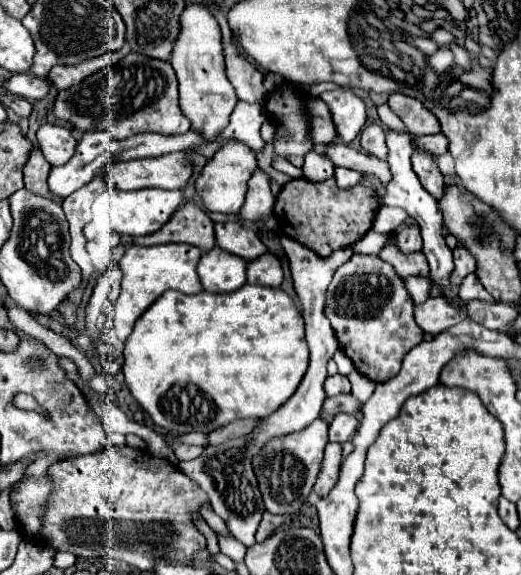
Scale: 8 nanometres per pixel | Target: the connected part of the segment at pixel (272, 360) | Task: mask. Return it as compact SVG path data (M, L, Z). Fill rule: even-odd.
M244 284L242 288L238 288L236 292L230 292L230 294L200 292L200 294L194 294L194 296L180 294L176 290L168 290L136 322L134 332L126 340L124 366L122 368L124 368L124 376L126 376L126 384L130 388L130 394L150 414L150 418L156 426L160 426L168 432L174 432L174 434L188 434L188 432L210 434L212 430L222 428L222 426L226 426L234 420L268 418L272 412L276 412L296 392L296 388L298 388L298 384L300 384L300 380L302 380L302 376L308 368L308 346L306 346L306 340L304 340L304 318L302 318L298 306L294 304L294 300L280 288Z

